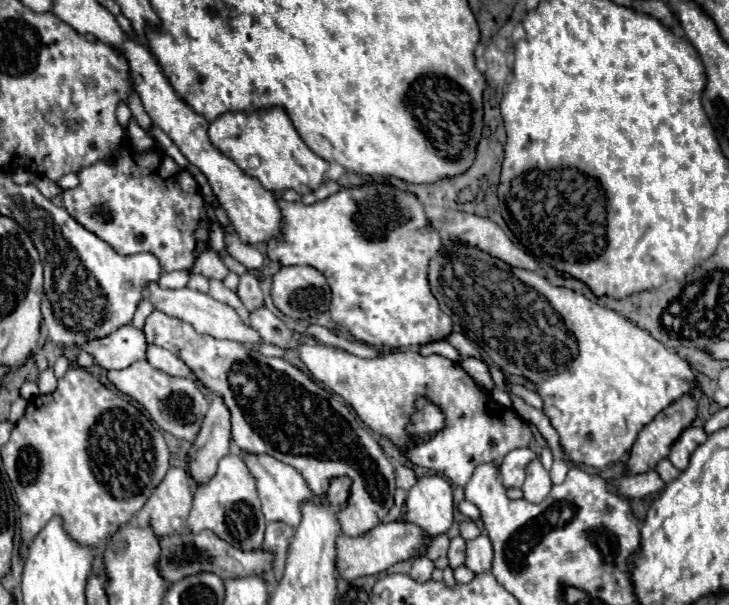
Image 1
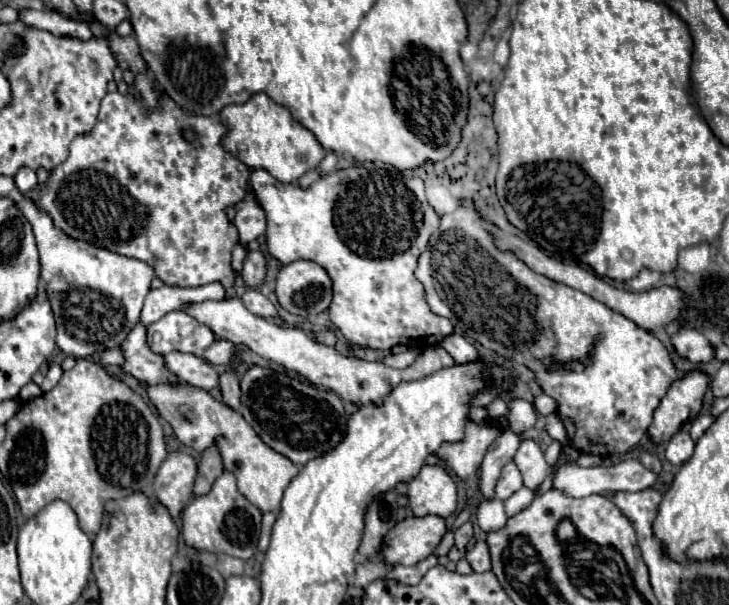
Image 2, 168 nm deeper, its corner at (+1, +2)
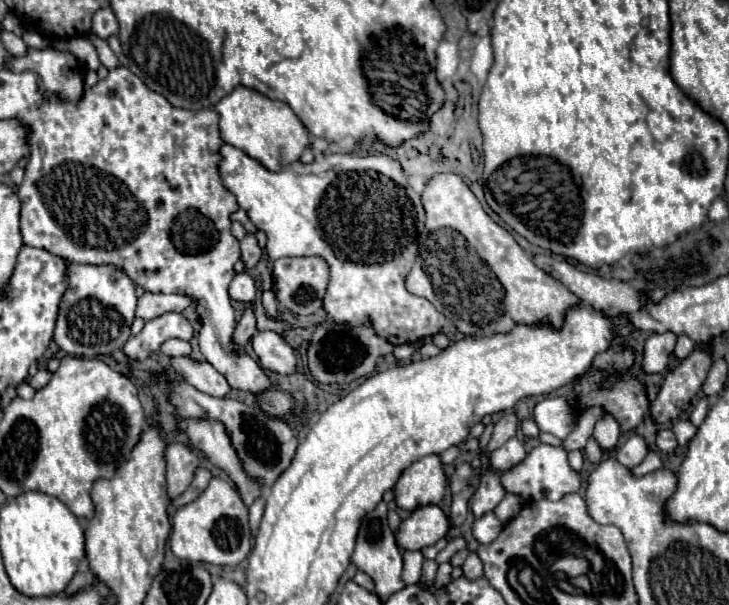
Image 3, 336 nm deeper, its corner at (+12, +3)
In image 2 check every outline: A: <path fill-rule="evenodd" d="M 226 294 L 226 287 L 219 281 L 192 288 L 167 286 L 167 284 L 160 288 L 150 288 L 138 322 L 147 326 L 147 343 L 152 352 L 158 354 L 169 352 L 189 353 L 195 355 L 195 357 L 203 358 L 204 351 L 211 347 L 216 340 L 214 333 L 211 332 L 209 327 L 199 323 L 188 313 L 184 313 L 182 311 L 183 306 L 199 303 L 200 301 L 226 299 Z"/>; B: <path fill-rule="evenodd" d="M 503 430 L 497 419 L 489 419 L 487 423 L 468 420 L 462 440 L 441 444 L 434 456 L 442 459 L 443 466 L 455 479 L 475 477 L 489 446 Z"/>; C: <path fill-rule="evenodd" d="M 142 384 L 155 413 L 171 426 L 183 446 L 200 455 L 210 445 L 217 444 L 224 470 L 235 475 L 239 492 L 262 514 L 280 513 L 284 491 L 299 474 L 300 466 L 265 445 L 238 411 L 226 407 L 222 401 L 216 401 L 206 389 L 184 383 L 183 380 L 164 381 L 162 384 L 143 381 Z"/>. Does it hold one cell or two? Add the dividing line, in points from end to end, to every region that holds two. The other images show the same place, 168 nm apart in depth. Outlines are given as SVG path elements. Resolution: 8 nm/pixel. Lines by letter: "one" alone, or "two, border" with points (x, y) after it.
A: two, border (181, 310), (177, 309), (166, 312), (147, 326)
B: one
C: one

